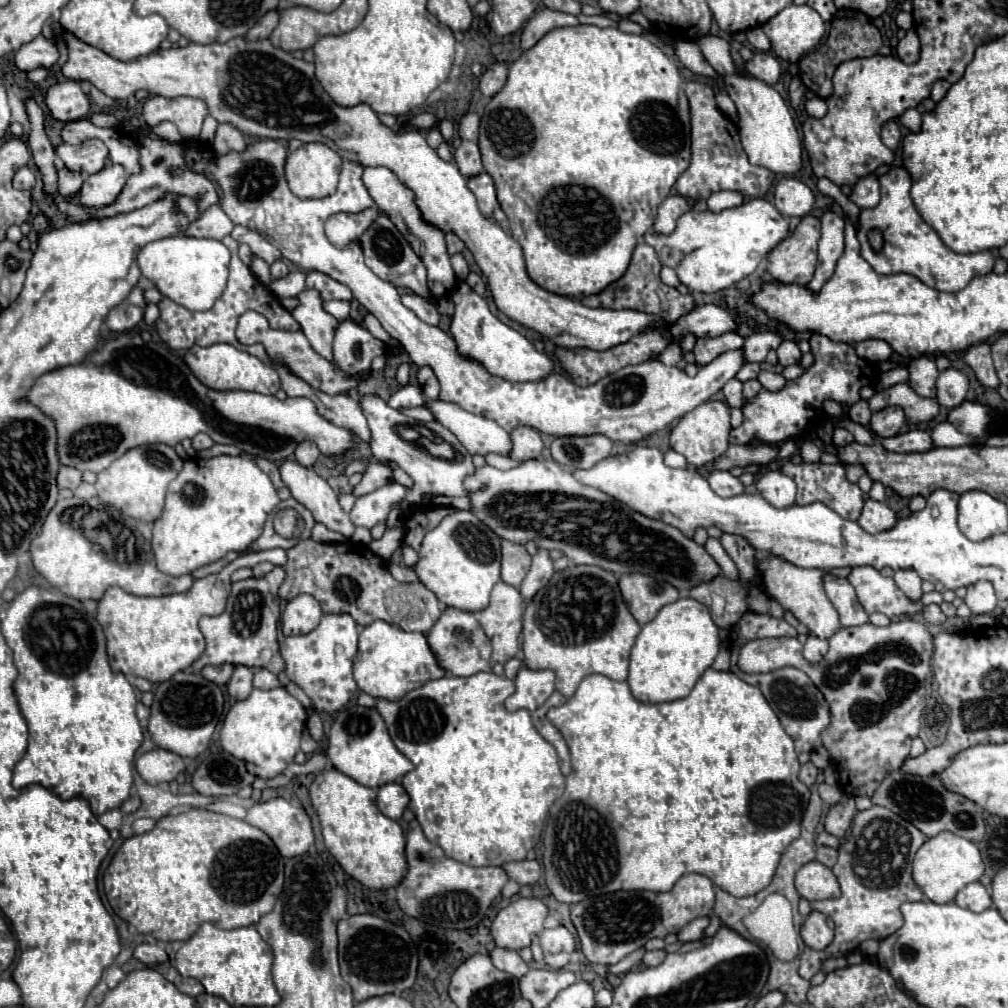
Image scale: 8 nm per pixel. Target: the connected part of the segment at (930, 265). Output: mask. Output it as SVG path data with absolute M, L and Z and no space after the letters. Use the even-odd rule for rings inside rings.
M894 166L888 174L880 176L880 190L882 198L880 204L872 210L860 210L856 238L860 242L862 258L878 272L878 274L912 274L922 280L926 286L942 290L942 292L958 292L962 290L974 276L990 274L994 268L994 256L990 250L982 250L976 254L958 254L950 250L940 236L922 220L918 214L912 198L912 176L906 168ZM870 228L880 228L884 232L884 248L880 254L872 252L870 244L866 242L866 232Z

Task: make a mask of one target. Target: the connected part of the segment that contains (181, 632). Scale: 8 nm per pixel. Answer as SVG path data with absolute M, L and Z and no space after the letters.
M232 568L232 570L222 570L220 574L210 574L210 576L206 576L206 578L200 578L200 580L196 580L194 582L194 586L188 590L188 592L184 592L184 594L170 594L170 596L160 596L160 598L140 598L140 596L134 596L134 594L128 594L128 592L124 592L122 588L110 588L106 594L104 594L104 598L98 602L98 622L102 624L102 630L106 632L106 640L108 640L108 656L110 656L110 666L112 666L112 670L114 672L124 672L124 674L134 674L134 676L140 676L140 678L146 678L146 680L150 680L150 682L166 682L166 680L170 680L176 672L182 672L182 670L186 670L188 666L192 666L192 662L196 662L202 654L204 654L204 636L202 636L202 632L200 632L200 628L198 628L198 620L204 616L204 614L222 614L224 612L224 608L226 608L226 600L228 600L228 596L230 596L230 590L232 590L232 582L230 582L230 574L234 572L236 568Z

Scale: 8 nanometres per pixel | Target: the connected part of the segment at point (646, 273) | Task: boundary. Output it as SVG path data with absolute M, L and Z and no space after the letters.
M640 242L632 254L632 262L626 270L626 274L610 284L602 294L588 296L582 300L582 304L590 308L612 308L612 310L622 310L622 308L634 308L650 314L662 314L664 320L676 320L678 316L694 310L694 300L690 294L680 294L676 288L670 288L660 282L660 260L658 254L652 246Z

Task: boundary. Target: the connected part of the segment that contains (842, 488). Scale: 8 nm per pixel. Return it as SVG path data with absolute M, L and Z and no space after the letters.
M784 460L780 466L780 472L790 476L796 486L798 486L798 496L796 496L796 504L812 504L812 502L822 502L828 508L832 508L836 514L840 514L842 518L848 520L858 520L862 514L862 490L858 488L858 484L850 484L846 480L844 474L844 466L842 464L794 464L792 460Z

